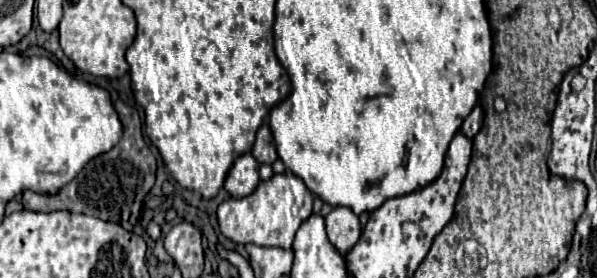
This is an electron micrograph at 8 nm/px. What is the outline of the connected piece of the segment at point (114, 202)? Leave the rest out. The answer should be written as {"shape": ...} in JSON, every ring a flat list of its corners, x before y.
{"shape":[[120,100,114,106,116,106,118,116,124,126,124,136,120,138,120,142,110,152,104,152,104,154,92,158,74,180,70,180,64,188,60,188,60,192,36,194,32,190,24,190,24,194,22,194,24,208,28,208,28,210,34,208,36,212,68,210,68,212,88,214,88,216,94,216,94,218,100,218,106,222,118,222,118,224,124,222,124,228,128,232,134,230,134,226,140,222,142,212,144,212,144,196,154,186,156,158,150,152,148,144,144,142,138,110,126,106]]}

